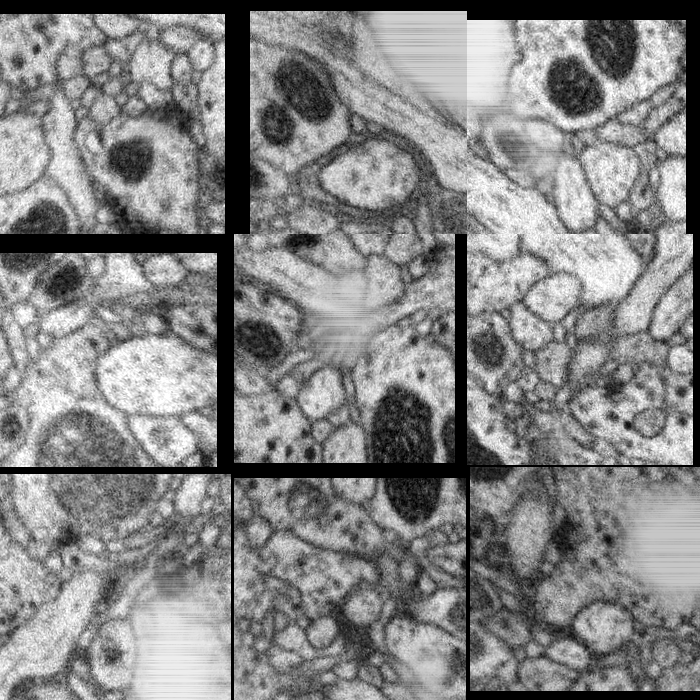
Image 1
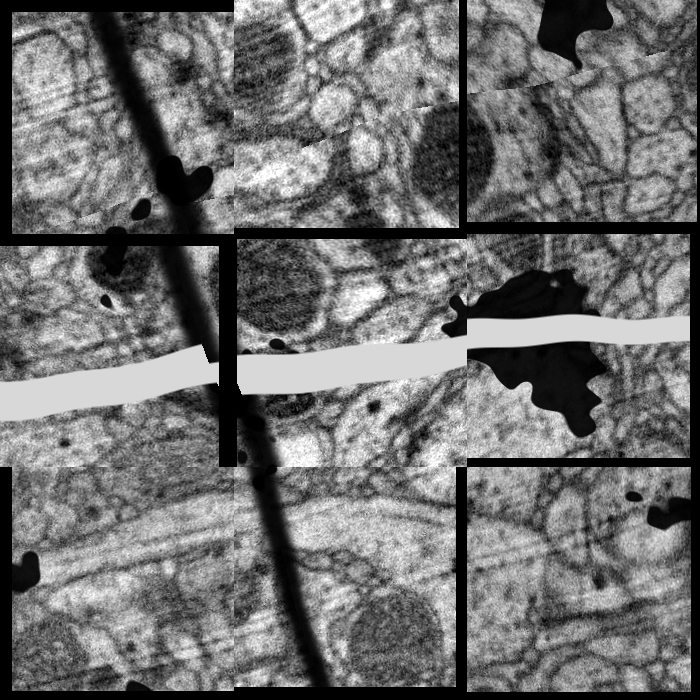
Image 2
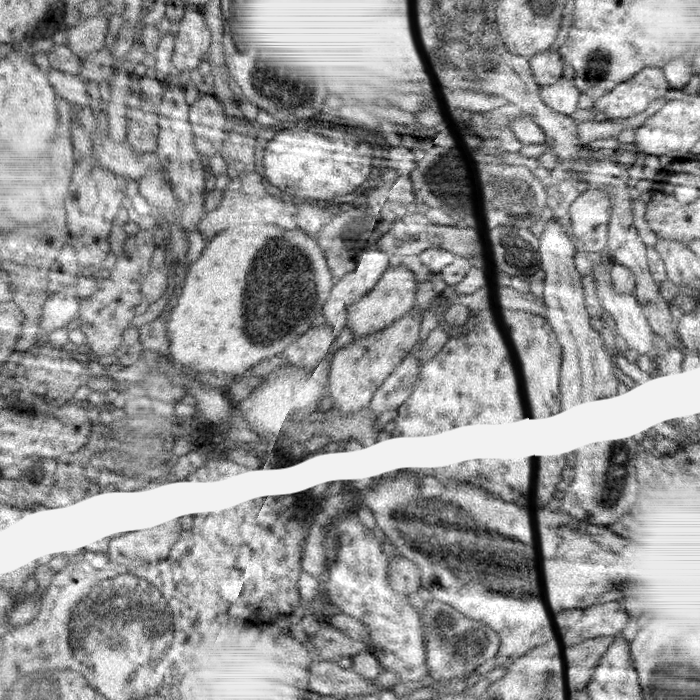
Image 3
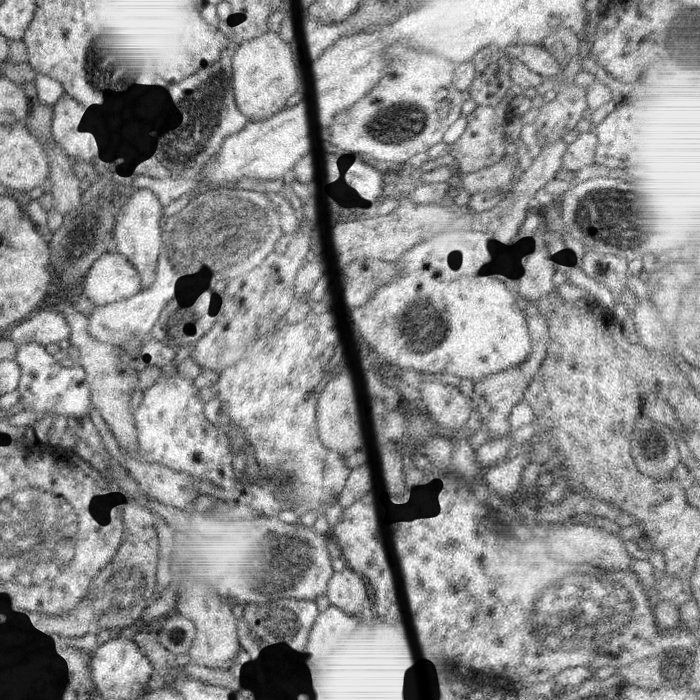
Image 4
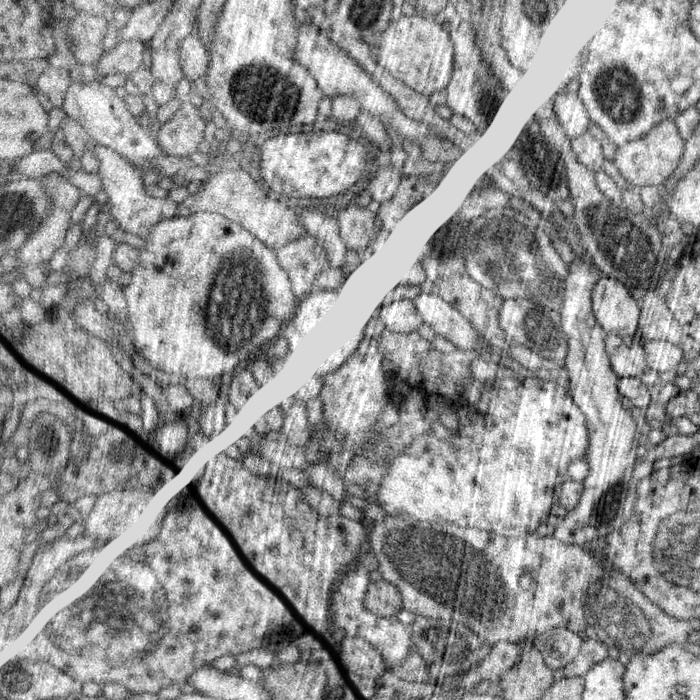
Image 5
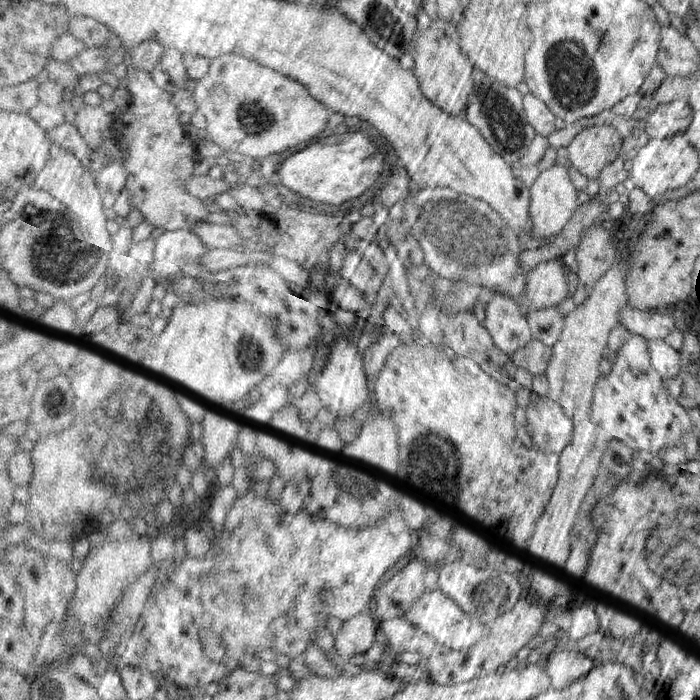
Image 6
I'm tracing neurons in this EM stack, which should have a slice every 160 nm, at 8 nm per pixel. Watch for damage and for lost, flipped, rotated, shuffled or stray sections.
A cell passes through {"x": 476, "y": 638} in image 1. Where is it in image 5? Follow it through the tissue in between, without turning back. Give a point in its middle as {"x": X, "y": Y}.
{"x": 387, "y": 634}

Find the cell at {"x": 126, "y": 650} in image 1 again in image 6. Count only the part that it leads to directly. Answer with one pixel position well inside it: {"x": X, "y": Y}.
{"x": 141, "y": 686}

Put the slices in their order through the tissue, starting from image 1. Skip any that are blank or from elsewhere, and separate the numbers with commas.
1, 6, 4, 5, 3, 2

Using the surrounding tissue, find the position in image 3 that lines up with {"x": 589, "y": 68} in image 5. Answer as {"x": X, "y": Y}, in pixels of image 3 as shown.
{"x": 566, "y": 33}

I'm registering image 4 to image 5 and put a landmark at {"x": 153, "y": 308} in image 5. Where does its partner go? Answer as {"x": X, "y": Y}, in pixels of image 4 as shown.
{"x": 489, "y": 307}

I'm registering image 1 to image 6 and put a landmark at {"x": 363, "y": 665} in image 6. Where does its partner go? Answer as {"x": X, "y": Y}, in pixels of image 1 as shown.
{"x": 328, "y": 662}

